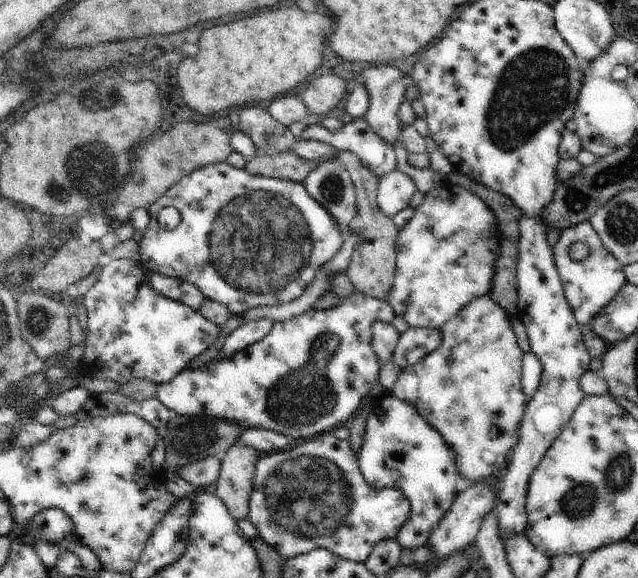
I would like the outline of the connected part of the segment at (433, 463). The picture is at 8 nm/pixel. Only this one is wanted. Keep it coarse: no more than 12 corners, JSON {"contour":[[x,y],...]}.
{"contour":[[392,394],[370,410],[356,462],[426,546],[462,490],[450,446]]}

